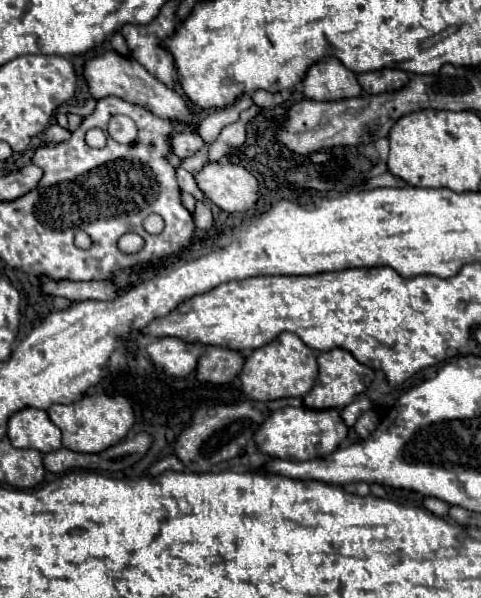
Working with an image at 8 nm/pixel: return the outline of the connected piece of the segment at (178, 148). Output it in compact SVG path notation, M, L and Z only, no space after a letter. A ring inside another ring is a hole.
M186 131L186 133L174 133L174 135L170 137L172 153L178 155L178 157L188 157L188 155L192 155L194 151L198 151L202 145L204 145L202 137L196 135L196 133L190 133L190 131Z

